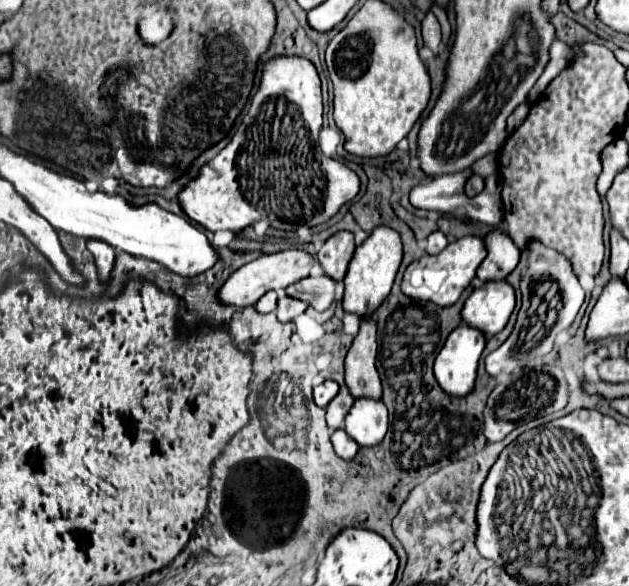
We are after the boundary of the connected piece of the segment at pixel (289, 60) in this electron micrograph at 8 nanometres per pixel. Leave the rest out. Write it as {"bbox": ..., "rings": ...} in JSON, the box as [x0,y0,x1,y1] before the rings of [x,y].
{"bbox":[178,57,360,233],"rings":[[[274,57],[274,59],[266,61],[266,63],[264,63],[264,73],[262,73],[260,89],[258,89],[258,93],[252,97],[250,109],[248,109],[248,113],[244,115],[242,125],[240,125],[238,131],[234,133],[232,141],[228,143],[226,149],[220,151],[220,155],[218,155],[214,161],[210,161],[208,165],[202,167],[202,171],[200,171],[200,175],[198,175],[196,179],[192,179],[192,181],[182,189],[178,201],[180,201],[182,209],[184,209],[184,213],[186,213],[192,221],[200,223],[200,225],[202,225],[204,229],[208,229],[208,231],[230,229],[230,231],[234,231],[234,233],[242,233],[246,227],[250,227],[250,225],[254,225],[254,223],[258,223],[258,221],[262,221],[262,219],[266,219],[272,229],[280,229],[280,231],[296,231],[300,225],[308,225],[310,229],[314,229],[314,227],[318,227],[318,225],[324,225],[328,219],[332,219],[332,217],[338,213],[338,209],[340,209],[344,203],[352,201],[352,199],[358,195],[358,191],[360,191],[360,179],[358,179],[358,175],[356,175],[352,169],[348,169],[344,163],[340,163],[340,161],[336,161],[336,159],[330,159],[330,157],[326,157],[326,155],[320,151],[320,147],[318,147],[318,133],[320,133],[320,127],[322,127],[322,93],[320,93],[320,77],[318,77],[316,67],[314,67],[308,59],[304,59],[304,57]]]}

